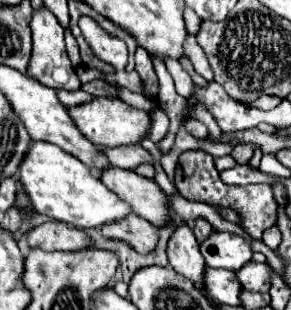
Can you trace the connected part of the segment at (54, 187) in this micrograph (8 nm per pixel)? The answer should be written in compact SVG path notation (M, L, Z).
M33 142L25 160L21 162L19 182L31 198L33 210L53 220L65 222L73 228L101 228L109 222L119 222L133 214L131 206L113 194L99 178L91 174L85 164L69 156L55 144Z

